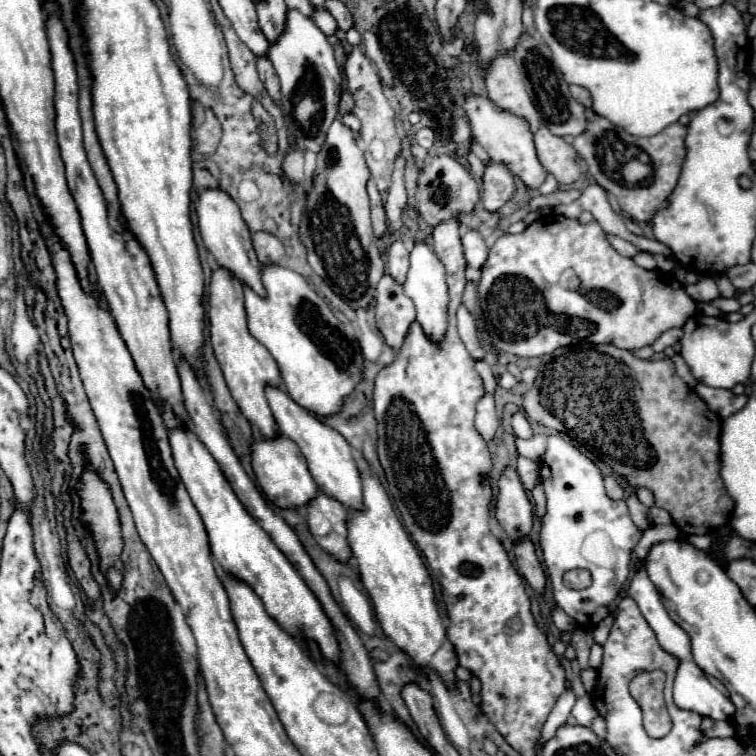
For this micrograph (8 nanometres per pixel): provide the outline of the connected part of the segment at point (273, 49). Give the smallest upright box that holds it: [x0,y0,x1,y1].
[267,10,341,152]

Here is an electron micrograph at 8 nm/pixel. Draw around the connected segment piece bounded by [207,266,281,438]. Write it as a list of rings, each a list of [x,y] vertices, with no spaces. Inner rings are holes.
[[[223,266],[215,268],[211,272],[211,282],[209,282],[209,290],[207,290],[207,318],[209,318],[209,338],[211,338],[211,346],[215,352],[215,358],[223,370],[225,382],[231,390],[231,396],[235,398],[237,406],[241,408],[243,416],[257,426],[257,430],[267,436],[273,438],[277,434],[277,424],[273,420],[271,408],[265,400],[265,392],[263,386],[265,384],[273,384],[273,386],[281,386],[281,378],[279,378],[279,370],[277,364],[273,360],[273,356],[269,354],[269,350],[259,344],[247,330],[247,316],[245,316],[245,308],[243,308],[243,290],[241,290],[241,282],[235,278],[235,274]]]

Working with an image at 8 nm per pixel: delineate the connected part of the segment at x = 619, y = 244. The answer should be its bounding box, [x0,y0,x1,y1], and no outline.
[609,236,639,258]

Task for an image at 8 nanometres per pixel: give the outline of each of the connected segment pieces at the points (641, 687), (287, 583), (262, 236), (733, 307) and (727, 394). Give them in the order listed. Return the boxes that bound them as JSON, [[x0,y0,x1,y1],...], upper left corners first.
[[629,670,671,738],[161,404,337,664],[251,232,283,262],[709,296,741,314],[695,384,747,418]]

